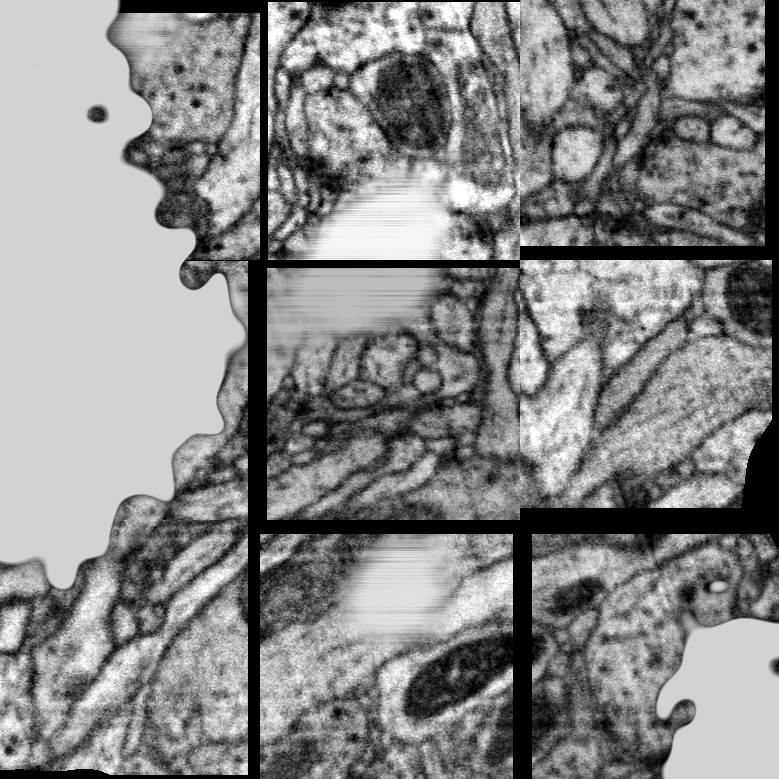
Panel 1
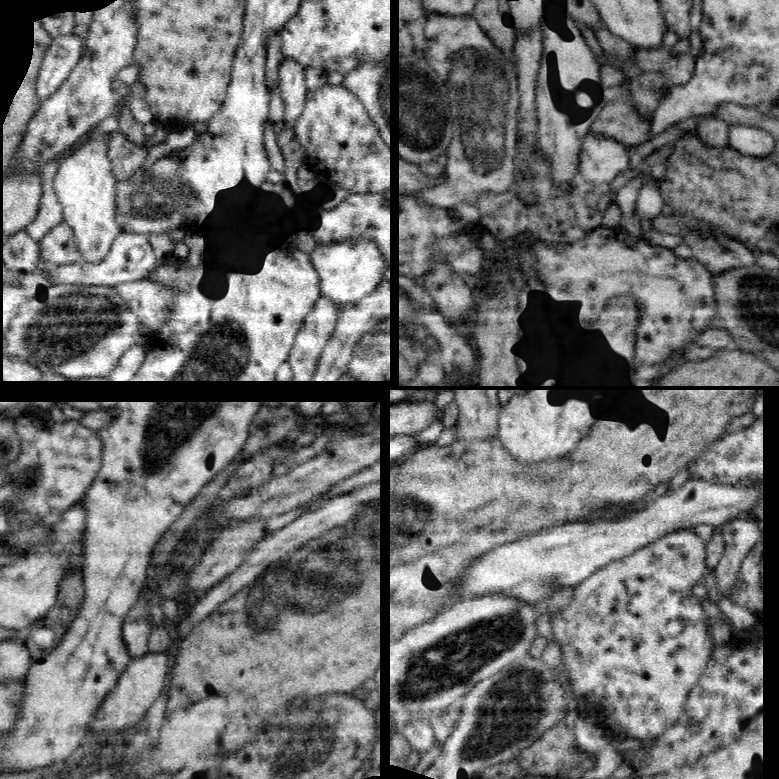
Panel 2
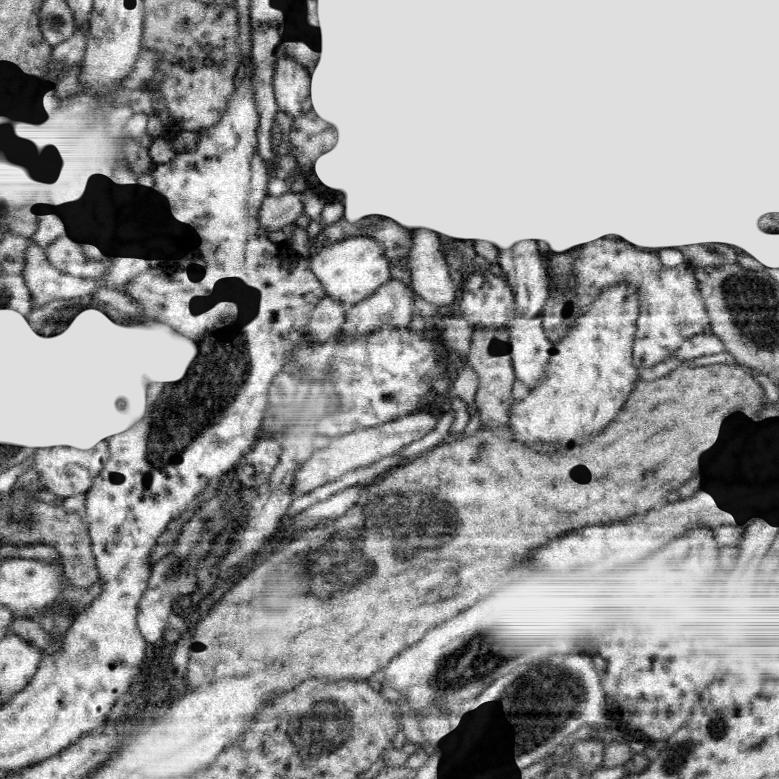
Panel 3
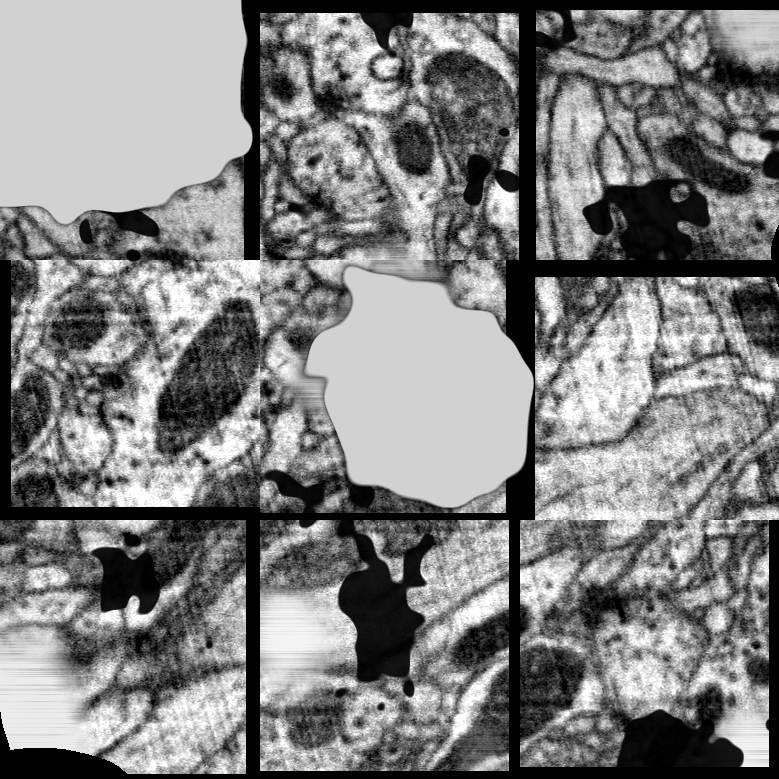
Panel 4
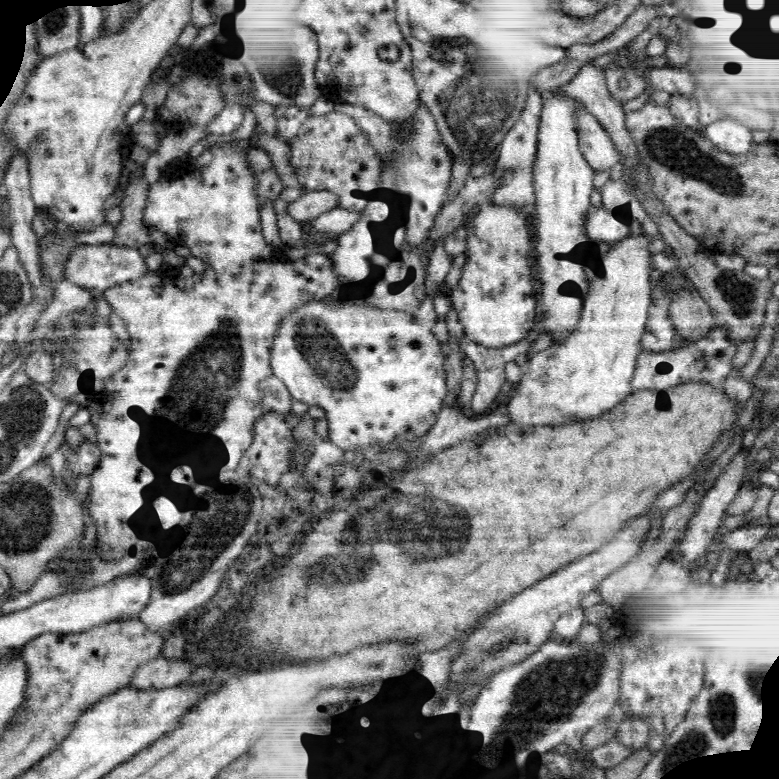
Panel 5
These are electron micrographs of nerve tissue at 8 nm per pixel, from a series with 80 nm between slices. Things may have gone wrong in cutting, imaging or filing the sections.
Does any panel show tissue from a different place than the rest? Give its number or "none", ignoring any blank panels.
none

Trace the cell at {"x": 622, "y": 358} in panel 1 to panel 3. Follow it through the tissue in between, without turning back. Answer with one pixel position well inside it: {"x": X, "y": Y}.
{"x": 671, "y": 310}

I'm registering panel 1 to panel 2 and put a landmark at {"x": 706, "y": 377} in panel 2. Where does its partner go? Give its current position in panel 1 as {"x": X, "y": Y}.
{"x": 690, "y": 369}

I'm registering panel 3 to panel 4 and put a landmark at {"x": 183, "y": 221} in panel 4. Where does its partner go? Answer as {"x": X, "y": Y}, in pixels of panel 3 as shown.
{"x": 200, "y": 207}

